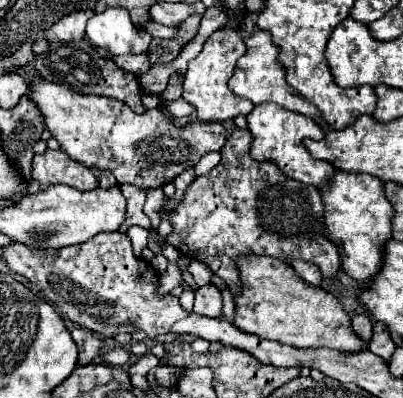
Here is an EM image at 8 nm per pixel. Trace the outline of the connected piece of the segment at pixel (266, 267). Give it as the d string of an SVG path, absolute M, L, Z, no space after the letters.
M251 254L239 258L239 270L243 292L235 300L233 322L239 330L293 348L333 348L339 352L367 350L365 340L353 332L351 320L339 298L323 288L303 282L285 262L275 258L255 258Z

